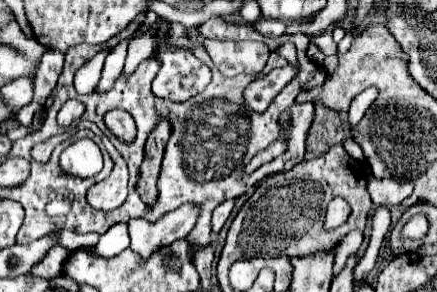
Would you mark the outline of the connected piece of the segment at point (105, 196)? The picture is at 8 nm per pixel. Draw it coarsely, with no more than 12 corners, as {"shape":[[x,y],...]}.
{"shape":[[102,134],[114,170],[88,190],[88,204],[114,210],[128,196],[128,166]]}

